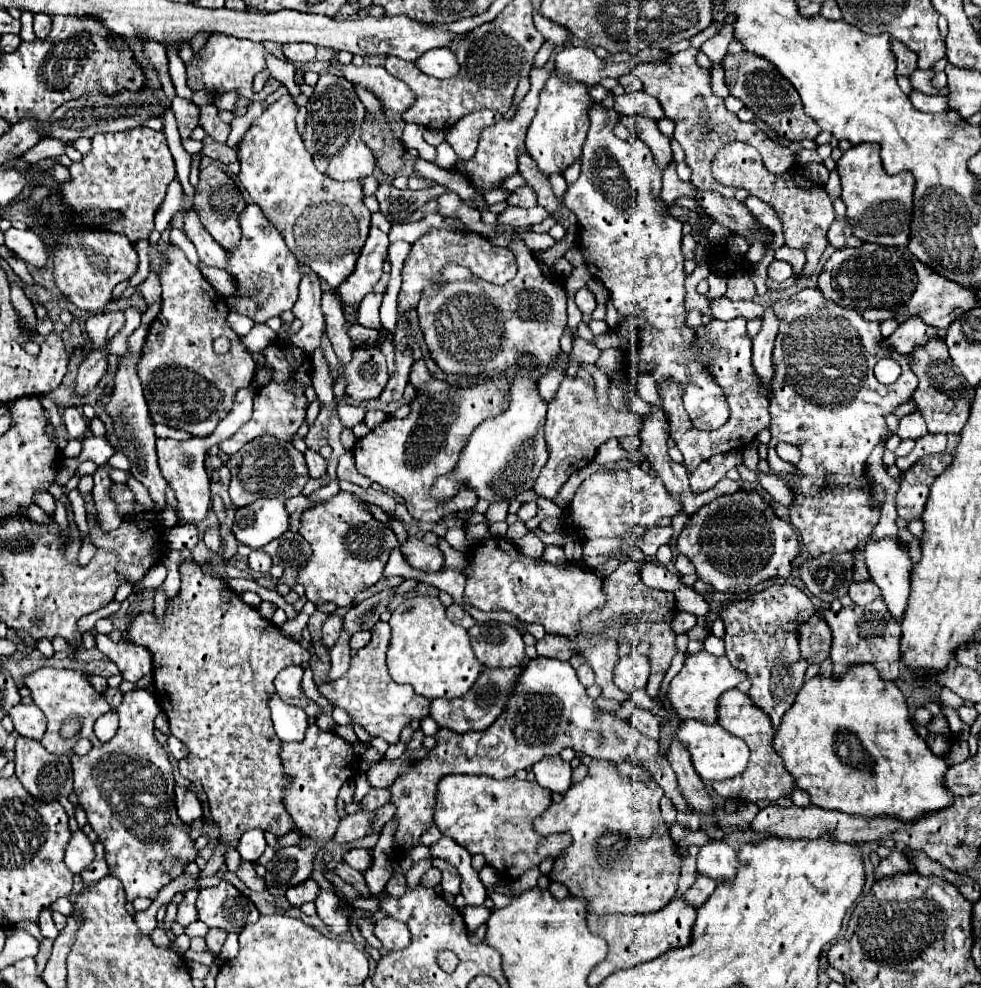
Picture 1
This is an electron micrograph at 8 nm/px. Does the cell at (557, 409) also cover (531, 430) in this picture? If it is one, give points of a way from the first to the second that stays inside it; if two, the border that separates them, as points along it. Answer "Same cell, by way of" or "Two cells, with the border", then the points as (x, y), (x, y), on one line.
Two cells, with the border (533, 490), (535, 479), (538, 479), (549, 456), (545, 434), (543, 433), (547, 416), (547, 403)

